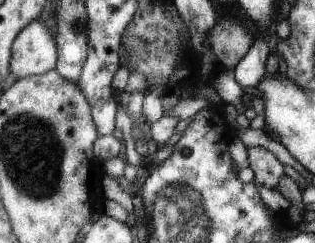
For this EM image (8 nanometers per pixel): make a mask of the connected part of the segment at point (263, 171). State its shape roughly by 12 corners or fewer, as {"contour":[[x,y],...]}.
{"contour":[[261,147],[247,148],[253,182],[277,190],[282,164]]}

